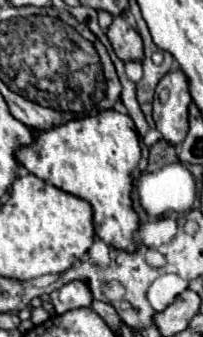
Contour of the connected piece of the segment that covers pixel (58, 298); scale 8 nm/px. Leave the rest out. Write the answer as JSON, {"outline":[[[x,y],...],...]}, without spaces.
{"outline":[[[74,280],[74,282],[68,282],[62,288],[54,290],[50,294],[50,300],[52,300],[54,308],[56,308],[56,314],[64,314],[68,310],[90,306],[94,296],[92,296],[92,292],[90,292],[86,282]]]}

